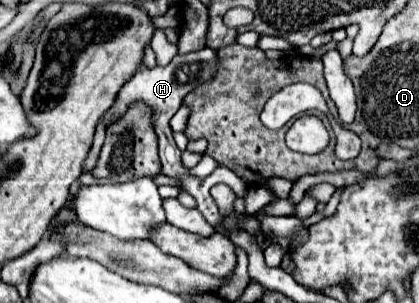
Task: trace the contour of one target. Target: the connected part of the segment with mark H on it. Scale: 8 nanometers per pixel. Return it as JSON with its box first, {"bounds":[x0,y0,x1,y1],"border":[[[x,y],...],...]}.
{"bounds":[102,49,246,215],"border":[[[200,49],[200,51],[194,51],[194,53],[186,53],[186,55],[176,55],[166,67],[154,67],[154,69],[146,69],[142,67],[142,71],[138,71],[120,91],[118,91],[118,97],[116,97],[116,103],[102,115],[102,123],[104,127],[112,125],[112,121],[118,121],[118,117],[122,117],[126,113],[126,109],[136,103],[136,101],[142,101],[146,103],[150,109],[152,109],[152,125],[154,125],[154,131],[158,135],[158,155],[160,155],[160,163],[162,163],[162,175],[166,177],[174,177],[178,179],[182,185],[180,189],[190,193],[192,197],[196,197],[198,201],[198,211],[208,215],[208,213],[218,213],[218,207],[214,207],[214,201],[210,197],[210,187],[216,185],[216,183],[225,183],[230,185],[232,190],[236,192],[239,197],[244,196],[246,191],[246,185],[242,183],[240,177],[236,177],[234,173],[230,173],[230,169],[224,169],[224,167],[216,167],[212,174],[204,179],[194,179],[188,169],[182,167],[182,161],[180,161],[180,149],[176,147],[174,139],[172,139],[172,129],[170,129],[170,119],[172,115],[182,107],[184,103],[184,97],[194,91],[200,83],[208,81],[212,71],[214,71],[214,65],[218,65],[218,59],[216,59],[216,53],[214,49]]]}

